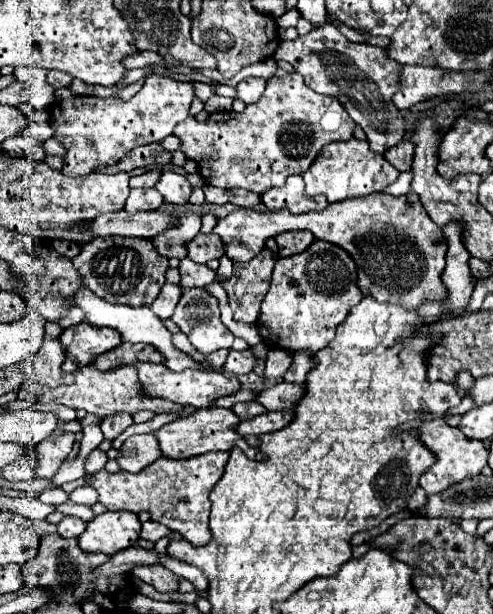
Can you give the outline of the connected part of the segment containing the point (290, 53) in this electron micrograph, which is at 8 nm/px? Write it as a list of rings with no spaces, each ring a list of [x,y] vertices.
[[[325,22],[305,36],[281,40],[273,58],[277,62],[289,62],[297,74],[305,78],[305,84],[311,90],[337,98],[353,122],[365,130],[373,152],[383,154],[393,144],[399,144],[399,140],[403,140],[405,132],[409,130],[407,122],[399,118],[399,110],[391,104],[391,96],[397,92],[401,66],[387,60],[387,52],[383,48],[351,42],[337,30],[337,26]]]

